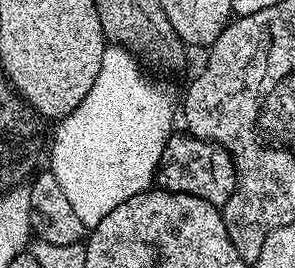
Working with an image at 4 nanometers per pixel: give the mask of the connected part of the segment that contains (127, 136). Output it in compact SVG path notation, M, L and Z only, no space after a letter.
M105 45L94 88L74 112L55 123L56 131L50 134L50 172L86 228L97 226L118 204L153 185L162 152L174 133L171 96L148 82L136 64L137 56L123 45Z

